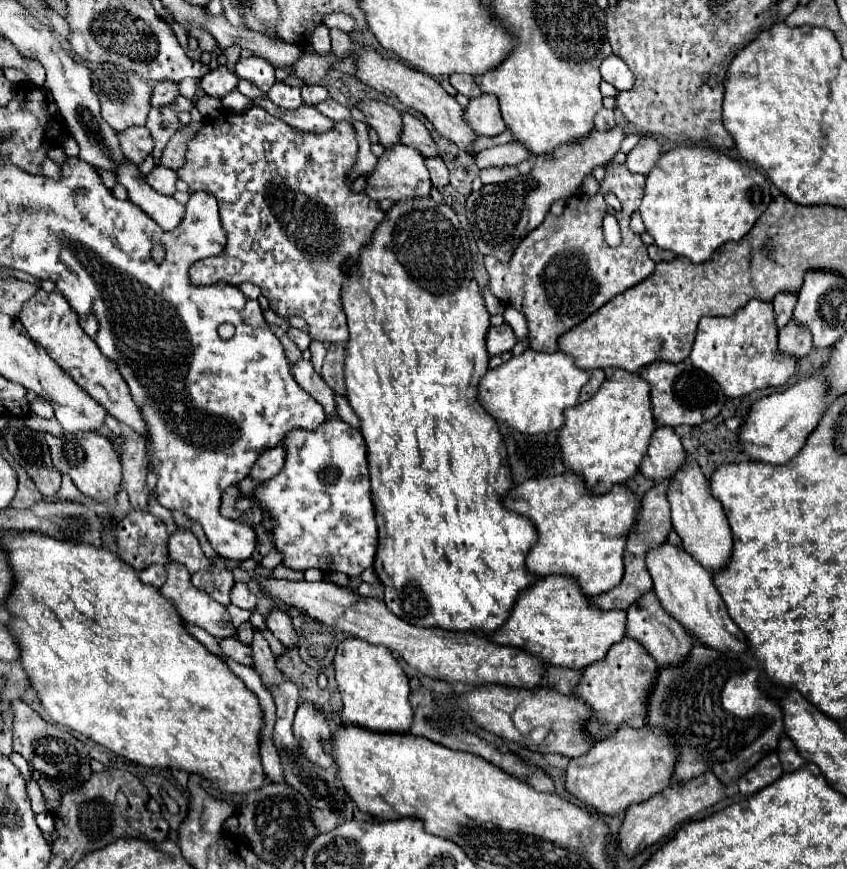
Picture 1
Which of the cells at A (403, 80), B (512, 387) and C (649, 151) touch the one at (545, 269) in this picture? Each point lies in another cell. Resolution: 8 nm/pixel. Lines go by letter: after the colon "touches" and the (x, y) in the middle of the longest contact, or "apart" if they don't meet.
A: apart
B: touches (542, 350)
C: touches (633, 171)

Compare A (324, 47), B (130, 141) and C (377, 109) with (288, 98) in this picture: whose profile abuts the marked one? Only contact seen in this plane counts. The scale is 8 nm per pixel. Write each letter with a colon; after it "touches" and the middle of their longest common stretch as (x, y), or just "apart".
A: apart
B: apart
C: apart

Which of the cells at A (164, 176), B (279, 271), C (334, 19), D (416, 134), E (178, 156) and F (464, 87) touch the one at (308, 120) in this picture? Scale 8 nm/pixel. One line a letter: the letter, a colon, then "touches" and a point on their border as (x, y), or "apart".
A: apart
B: touches (289, 125)
C: apart
D: apart
E: apart
F: apart

